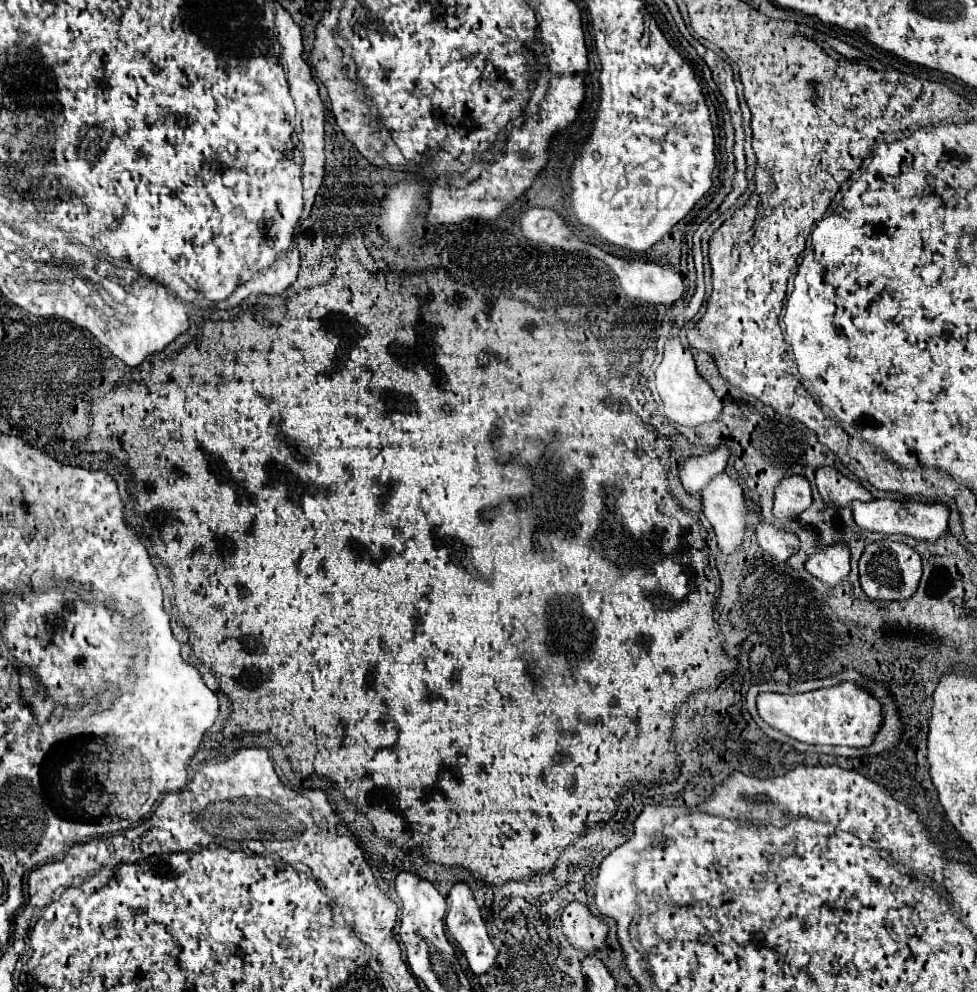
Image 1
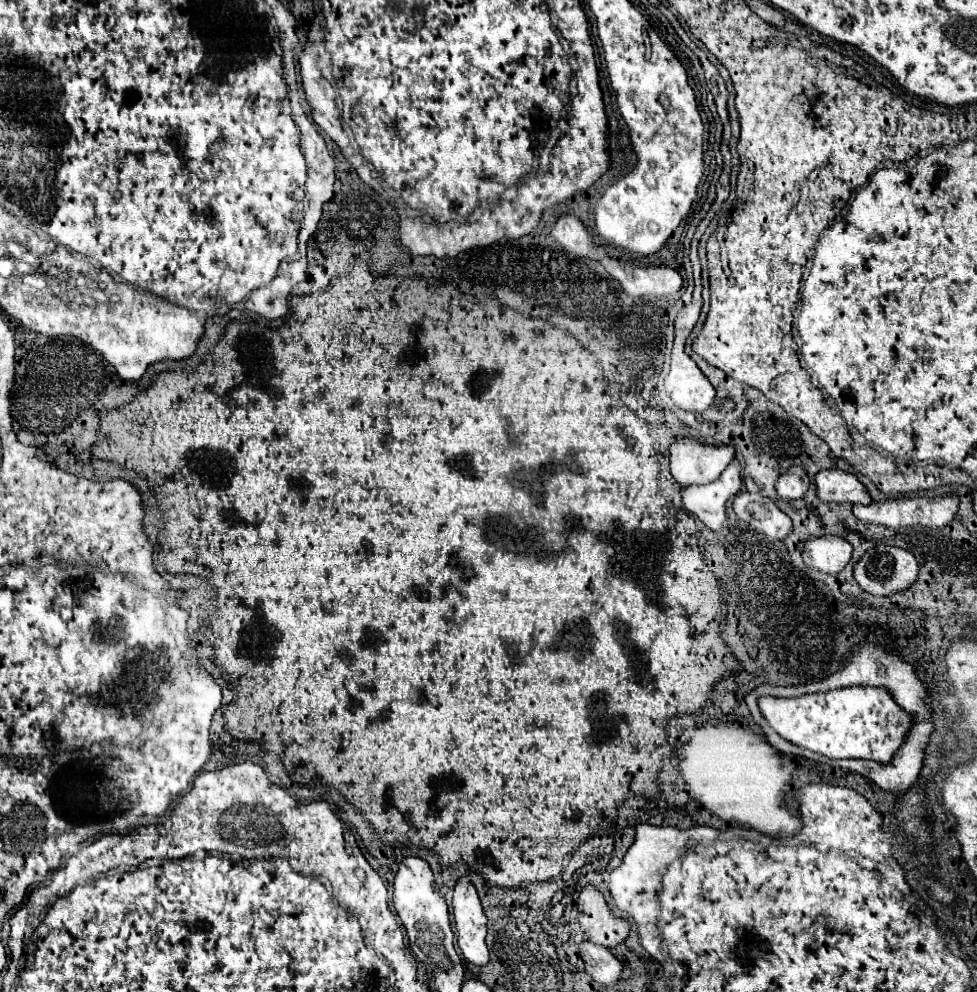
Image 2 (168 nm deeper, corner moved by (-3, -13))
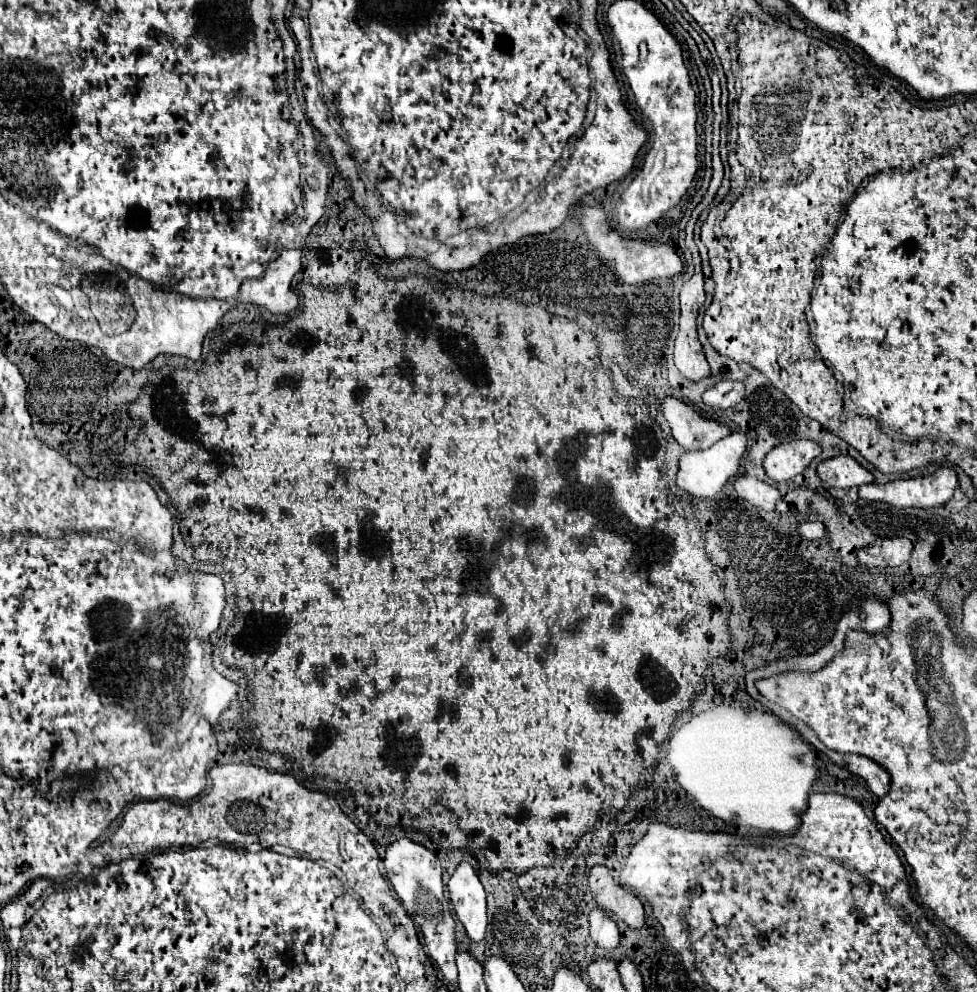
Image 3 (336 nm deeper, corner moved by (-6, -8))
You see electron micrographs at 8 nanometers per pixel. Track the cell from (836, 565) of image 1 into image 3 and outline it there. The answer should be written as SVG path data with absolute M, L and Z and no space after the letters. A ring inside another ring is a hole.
M803 521L797 525L797 533L803 541L817 541L825 537L825 525L819 521Z

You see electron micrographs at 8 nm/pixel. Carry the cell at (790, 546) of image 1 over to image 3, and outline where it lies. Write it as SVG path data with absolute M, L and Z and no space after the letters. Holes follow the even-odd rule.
M741 475L735 479L735 491L737 495L747 501L749 505L753 507L759 507L767 513L773 513L775 511L775 503L781 499L779 491L751 475Z

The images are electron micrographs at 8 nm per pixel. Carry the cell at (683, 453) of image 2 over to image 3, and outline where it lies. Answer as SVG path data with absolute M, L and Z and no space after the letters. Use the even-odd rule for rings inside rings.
M673 397L665 399L663 413L671 425L675 441L685 451L703 451L731 433L725 425L703 419L691 405Z

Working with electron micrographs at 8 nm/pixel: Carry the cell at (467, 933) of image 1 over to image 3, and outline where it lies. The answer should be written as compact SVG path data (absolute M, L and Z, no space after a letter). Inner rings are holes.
M465 861L457 865L447 887L457 919L463 923L469 939L473 943L483 941L487 929L487 913L485 913L487 901L485 901L485 889L473 867Z

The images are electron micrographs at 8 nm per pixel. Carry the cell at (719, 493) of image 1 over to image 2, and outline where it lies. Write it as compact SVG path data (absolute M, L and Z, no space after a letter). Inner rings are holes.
M734 458L732 464L728 464L722 476L718 476L714 482L684 486L680 490L680 496L688 512L696 514L710 530L720 532L726 522L724 504L732 494L738 494L740 490L740 462Z

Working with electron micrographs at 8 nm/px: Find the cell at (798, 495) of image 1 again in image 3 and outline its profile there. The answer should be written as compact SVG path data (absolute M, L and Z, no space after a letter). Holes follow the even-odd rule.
M811 441L783 443L775 447L775 451L767 453L763 467L765 467L765 473L773 481L781 483L781 481L789 481L795 475L803 473L819 453L821 453L821 447Z

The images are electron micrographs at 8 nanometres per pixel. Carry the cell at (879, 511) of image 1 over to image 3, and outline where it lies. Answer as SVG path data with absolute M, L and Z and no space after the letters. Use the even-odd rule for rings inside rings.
M943 467L927 477L897 479L883 485L871 483L867 487L859 487L859 497L865 501L883 501L895 507L931 509L945 505L957 487L957 473L949 467Z

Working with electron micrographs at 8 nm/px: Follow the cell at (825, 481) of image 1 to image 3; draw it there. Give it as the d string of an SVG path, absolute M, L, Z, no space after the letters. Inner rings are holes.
M845 455L821 461L817 465L817 475L827 487L837 489L849 489L873 483L873 475L867 469L863 469L855 459Z

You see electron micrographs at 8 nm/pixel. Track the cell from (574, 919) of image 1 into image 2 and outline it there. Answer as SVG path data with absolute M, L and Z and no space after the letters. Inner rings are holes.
M588 884L582 888L578 908L580 908L578 920L588 940L602 944L606 948L614 948L628 938L630 934L628 920L618 918L610 912L602 892L596 886Z

